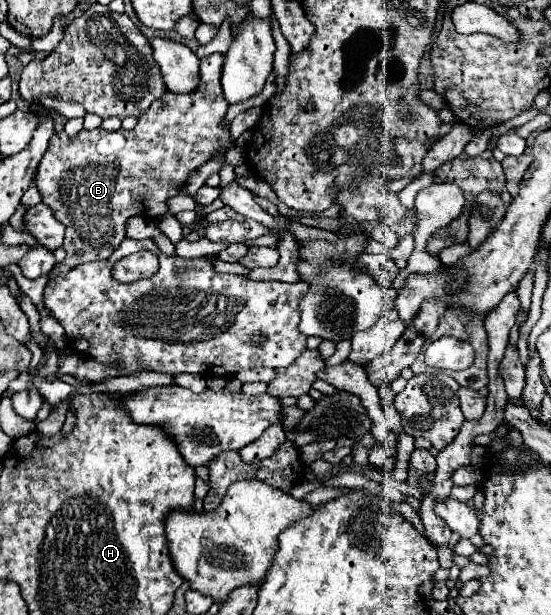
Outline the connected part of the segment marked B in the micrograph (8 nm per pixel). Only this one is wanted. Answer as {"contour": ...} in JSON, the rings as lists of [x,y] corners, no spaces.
{"contour":[[[209,54],[201,58],[199,66],[199,86],[187,94],[175,94],[167,90],[159,100],[155,100],[147,112],[139,116],[139,122],[133,130],[119,128],[117,132],[107,132],[103,128],[83,130],[77,138],[67,138],[67,134],[55,134],[49,142],[45,156],[39,162],[35,184],[43,196],[43,202],[55,212],[55,218],[67,226],[65,244],[67,258],[57,264],[49,278],[71,272],[75,266],[91,260],[105,260],[119,244],[125,240],[125,228],[129,218],[147,216],[151,220],[169,214],[167,200],[177,196],[187,184],[187,178],[193,170],[211,160],[217,148],[229,148],[229,132],[223,128],[223,118],[227,112],[227,102],[221,92],[221,70],[225,54]]]}

